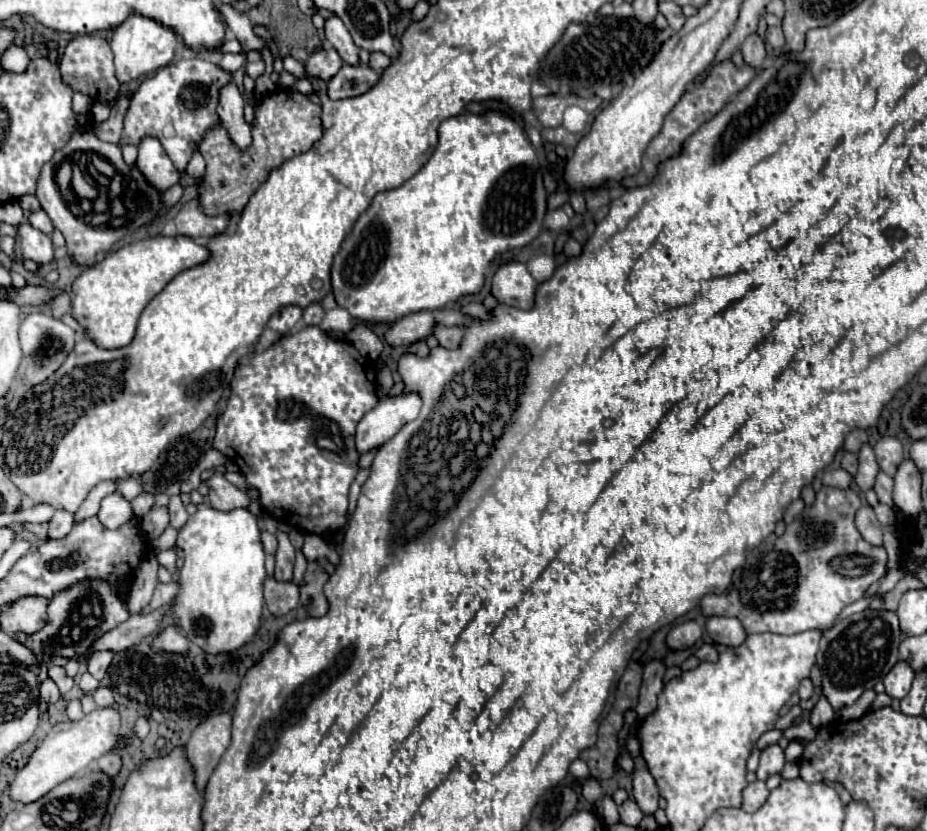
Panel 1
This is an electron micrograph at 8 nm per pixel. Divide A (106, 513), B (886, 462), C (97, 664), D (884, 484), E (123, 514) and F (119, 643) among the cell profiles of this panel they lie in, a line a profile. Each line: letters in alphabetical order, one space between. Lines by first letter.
A E
B
C
D
F

